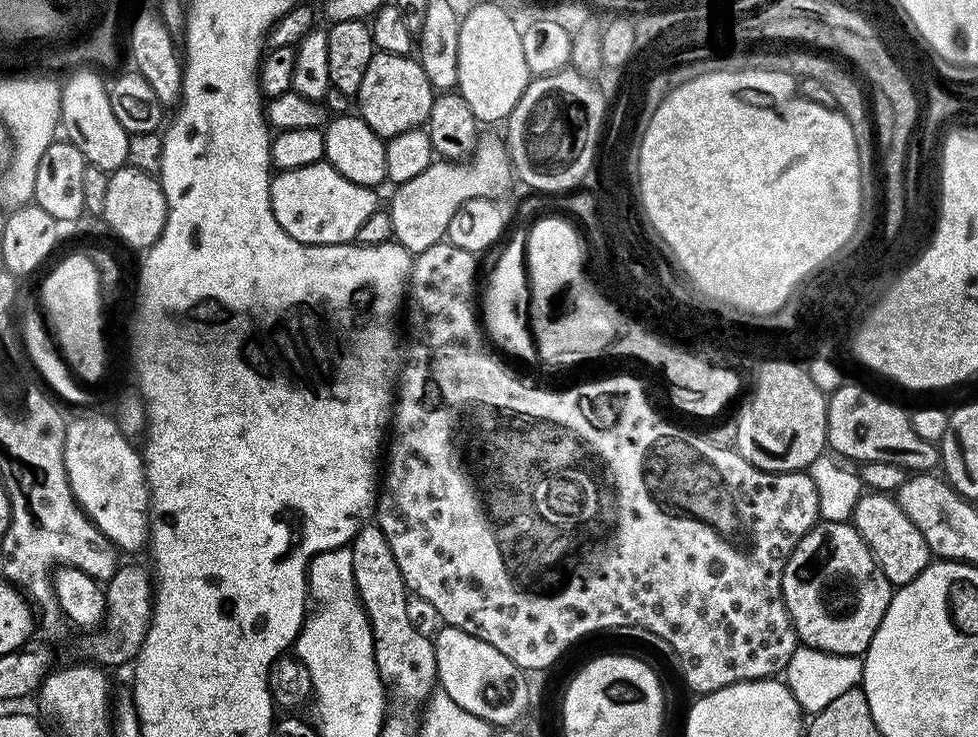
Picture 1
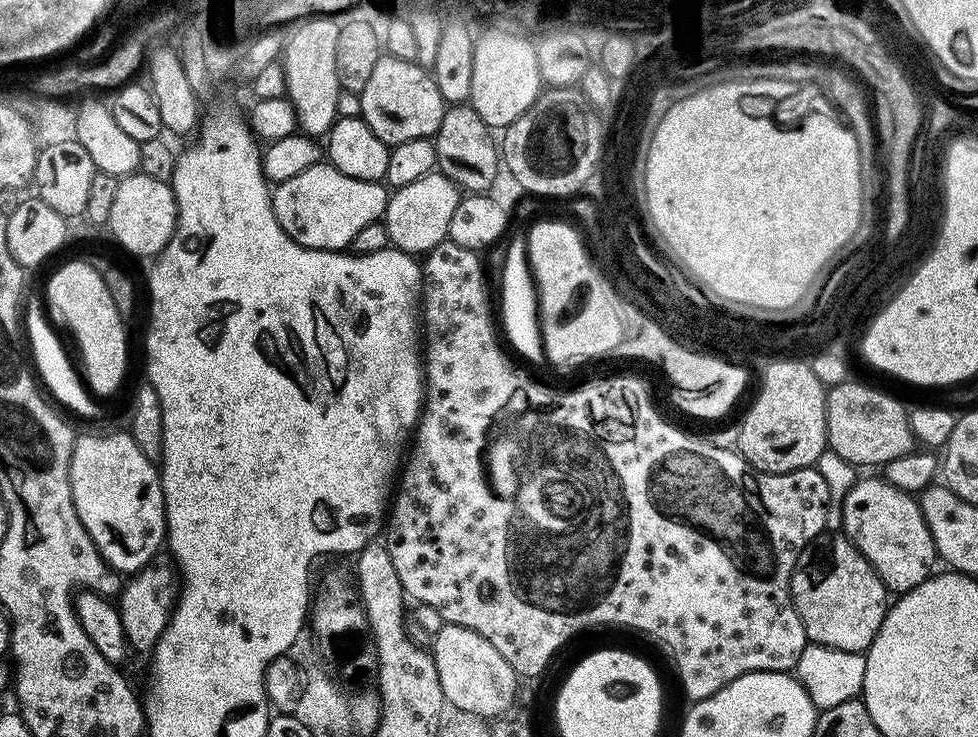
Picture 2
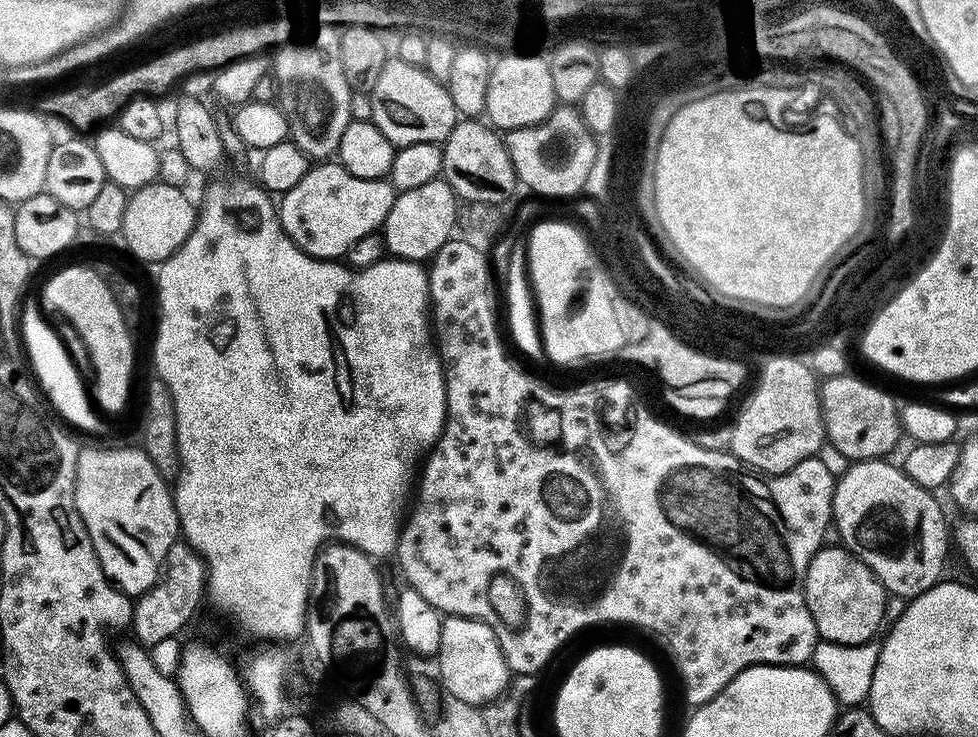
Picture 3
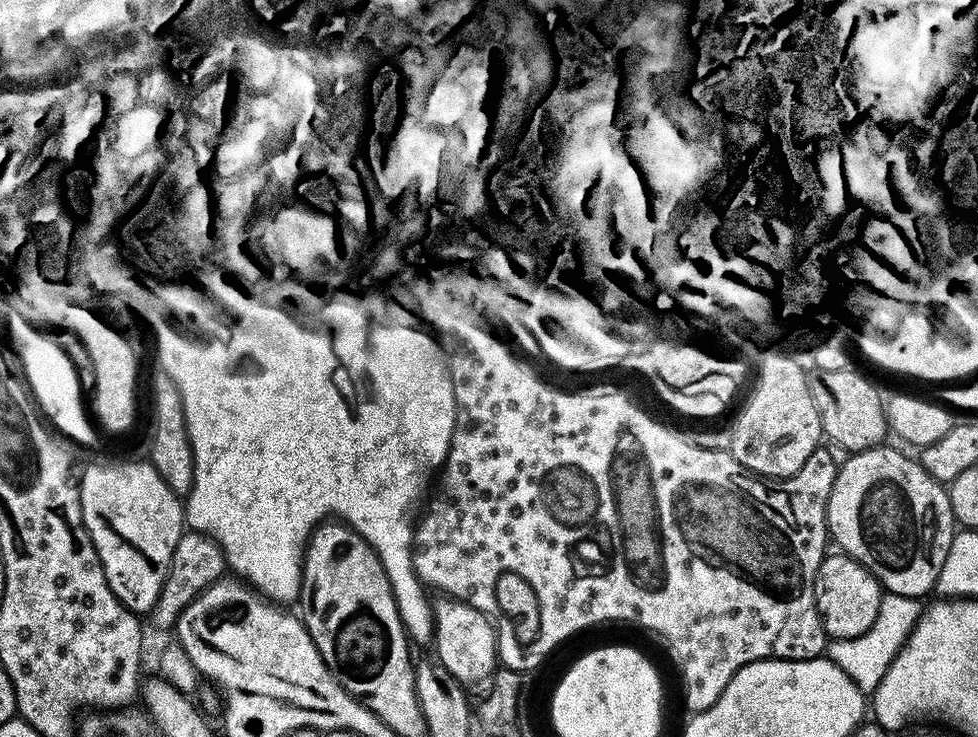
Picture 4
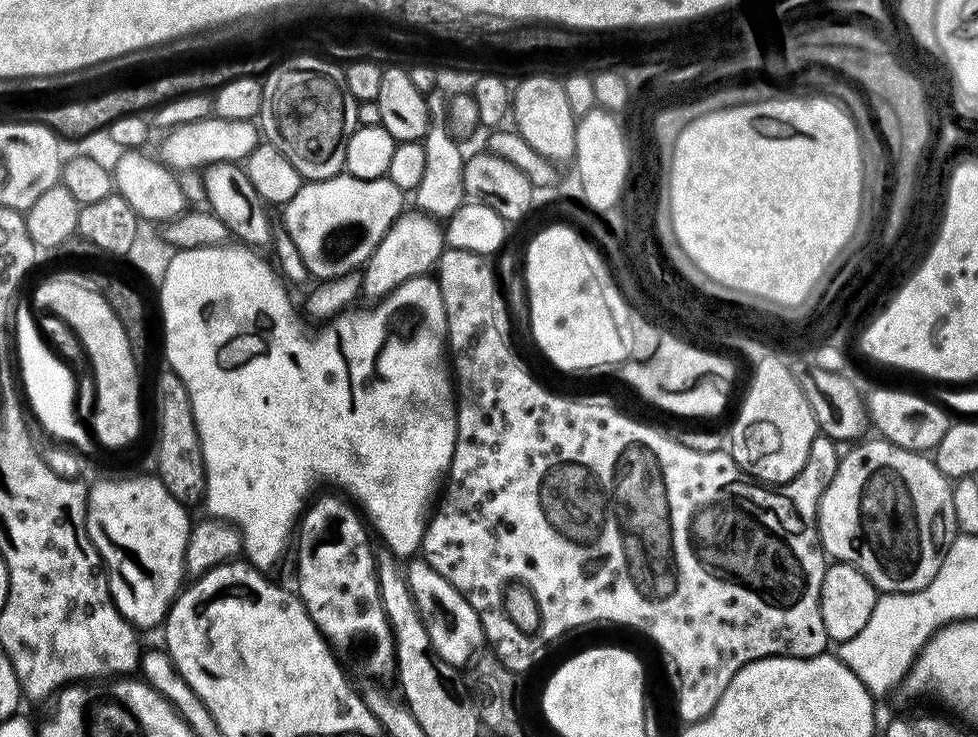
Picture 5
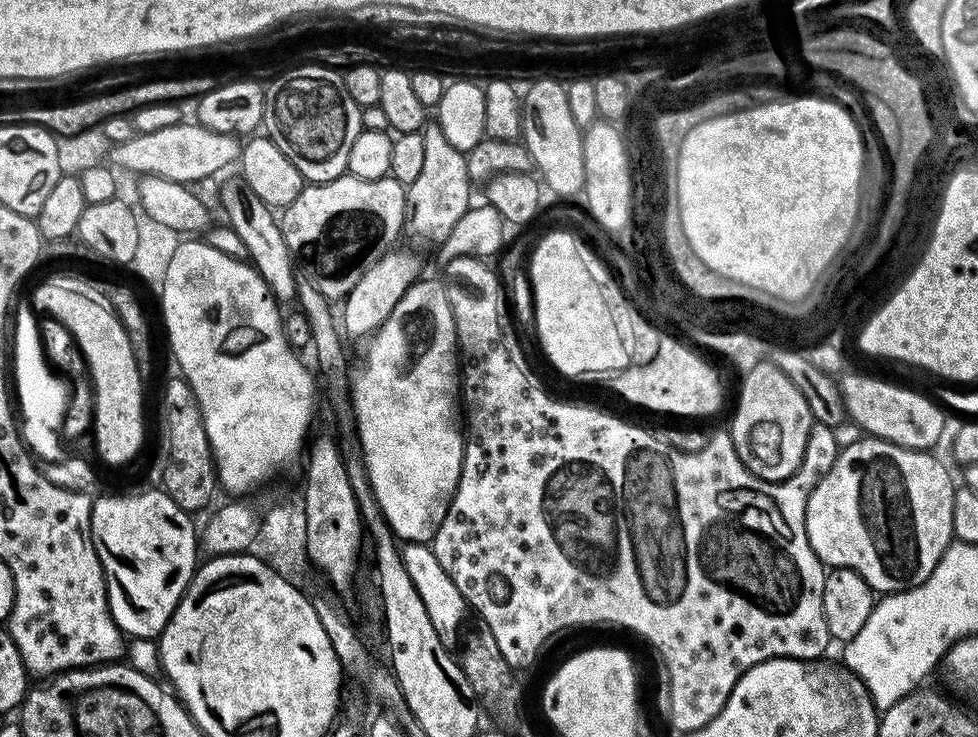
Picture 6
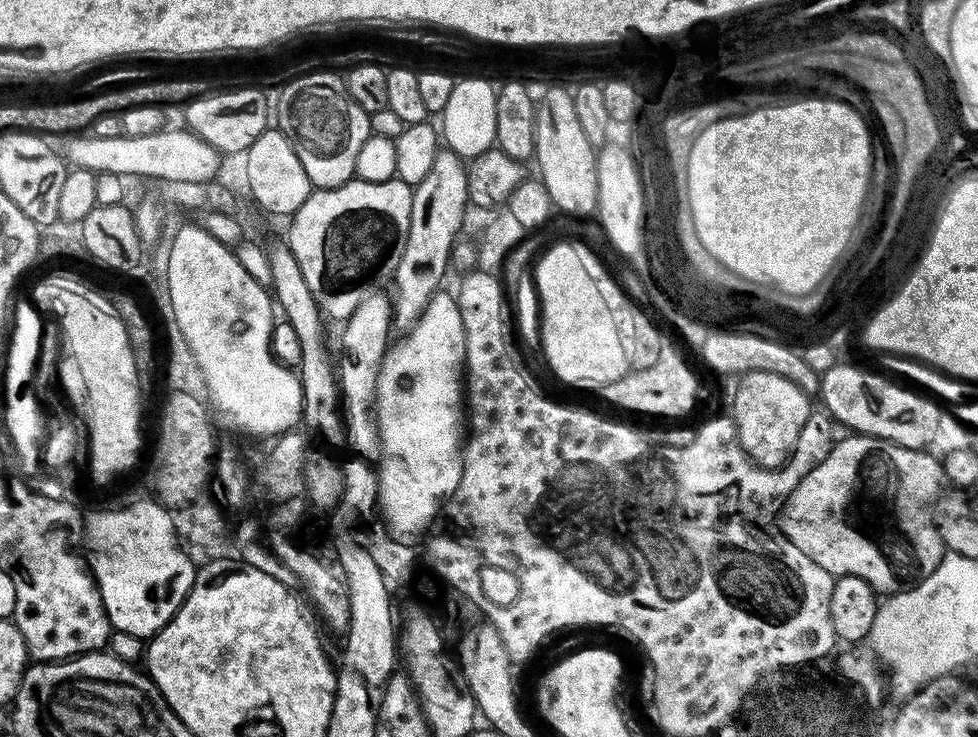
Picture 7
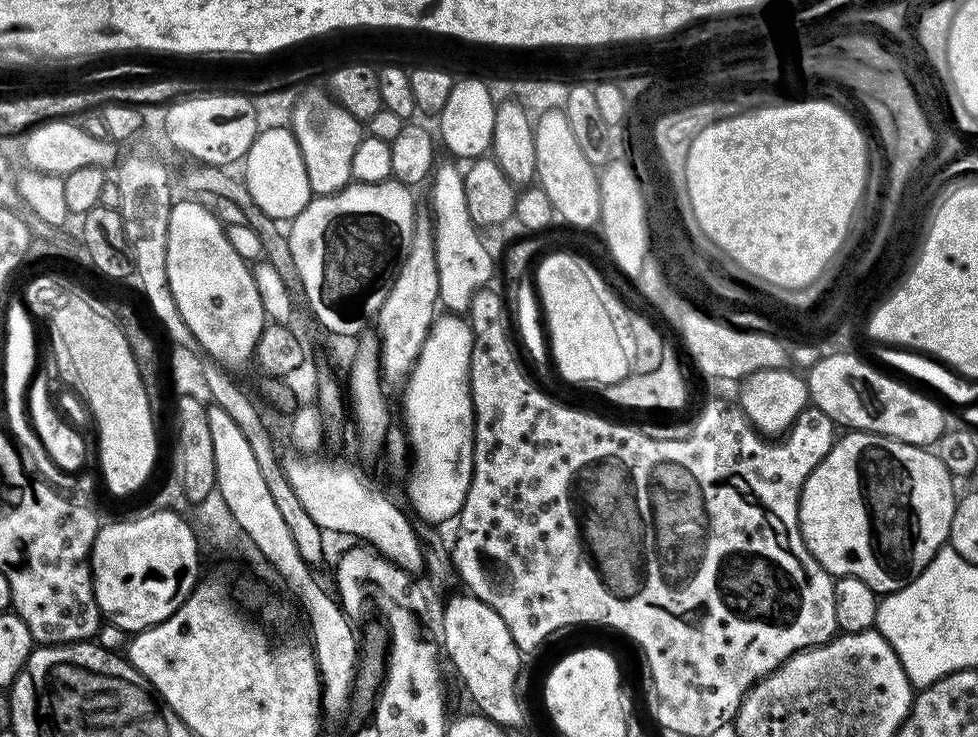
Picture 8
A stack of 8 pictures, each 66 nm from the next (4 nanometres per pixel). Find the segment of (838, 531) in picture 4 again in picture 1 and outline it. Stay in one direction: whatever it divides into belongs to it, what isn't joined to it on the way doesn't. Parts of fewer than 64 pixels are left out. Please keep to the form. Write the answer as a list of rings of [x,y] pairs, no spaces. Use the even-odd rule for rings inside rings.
[[[869,491],[861,496],[853,511],[851,523],[855,524],[858,534],[866,542],[870,554],[876,559],[879,572],[894,586],[908,584],[930,563],[930,553],[926,546],[926,538],[922,538],[922,530],[914,526],[914,522],[903,513],[902,506],[891,495]]]

